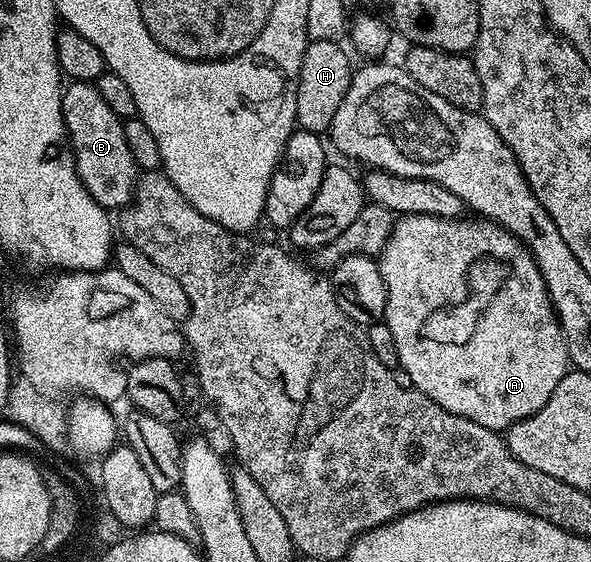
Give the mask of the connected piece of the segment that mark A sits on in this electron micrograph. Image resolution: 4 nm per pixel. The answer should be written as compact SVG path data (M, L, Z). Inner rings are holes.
M405 214L395 219L392 234L380 251L378 261L382 280L386 284L386 308L382 321L390 328L394 344L398 347L399 369L404 370L403 377L416 389L430 396L434 404L446 408L446 412L454 416L466 416L466 420L474 420L474 424L482 424L482 428L504 432L514 423L534 416L542 404L550 400L554 388L558 388L558 380L562 380L562 376L566 376L570 369L566 340L534 256L509 230L497 226L495 222L473 220L468 216L439 218L426 214Z

